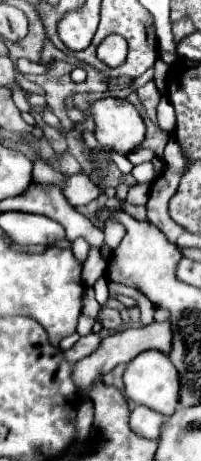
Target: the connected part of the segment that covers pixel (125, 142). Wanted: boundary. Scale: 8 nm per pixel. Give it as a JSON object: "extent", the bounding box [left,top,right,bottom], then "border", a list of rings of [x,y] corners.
{"extent":[92,97,146,155],"border":[[[106,97],[92,105],[92,117],[96,121],[96,139],[102,145],[126,155],[140,147],[146,125],[136,107],[126,99]]]}

